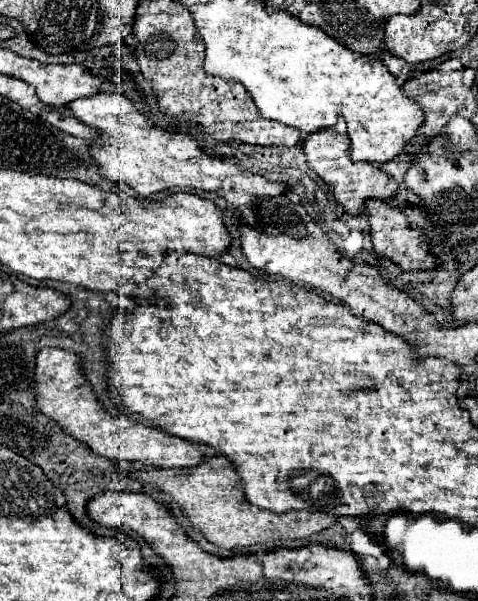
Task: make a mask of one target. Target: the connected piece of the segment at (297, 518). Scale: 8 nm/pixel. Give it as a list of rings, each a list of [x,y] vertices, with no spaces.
[[[223,456],[207,458],[205,462],[193,468],[147,468],[135,472],[133,476],[143,484],[153,484],[159,488],[159,492],[171,496],[181,506],[183,514],[193,522],[193,526],[199,526],[199,530],[209,542],[227,550],[271,540],[309,538],[337,522],[335,516],[325,512],[293,510],[287,514],[275,514],[271,510],[261,510],[249,504],[233,462]]]

